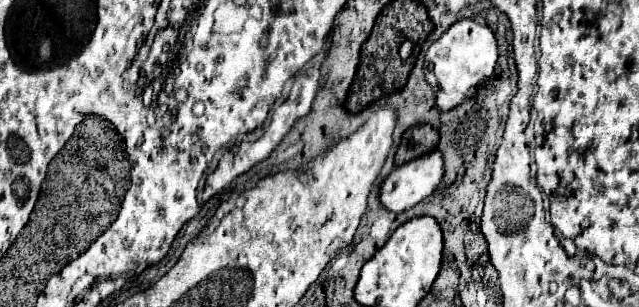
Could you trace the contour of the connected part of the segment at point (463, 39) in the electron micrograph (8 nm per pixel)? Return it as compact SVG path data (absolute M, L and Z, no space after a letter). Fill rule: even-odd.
M460 20L452 24L440 40L436 40L426 52L424 76L436 94L438 110L452 110L468 98L468 90L482 86L494 72L498 60L498 46L492 30L486 24L474 20ZM432 64L432 72L430 72Z

